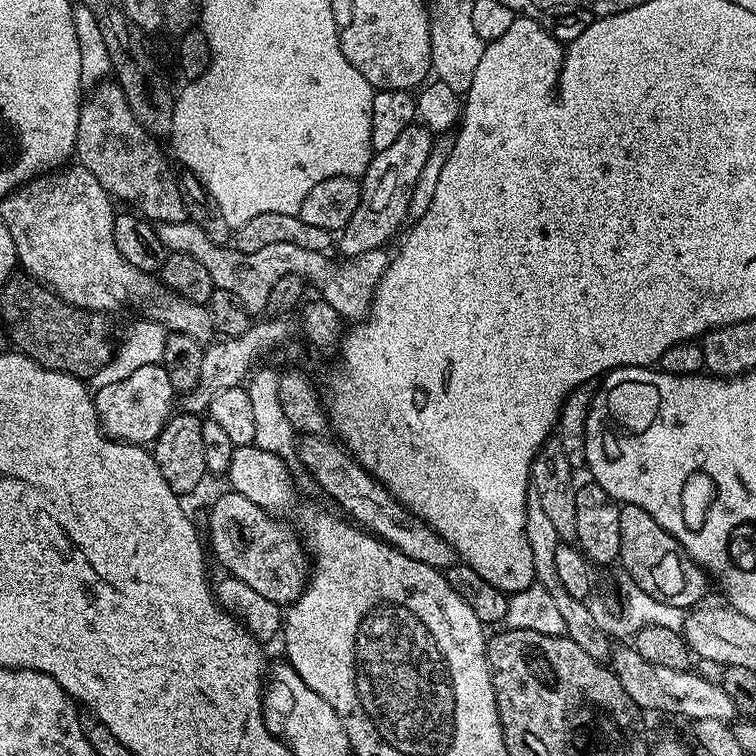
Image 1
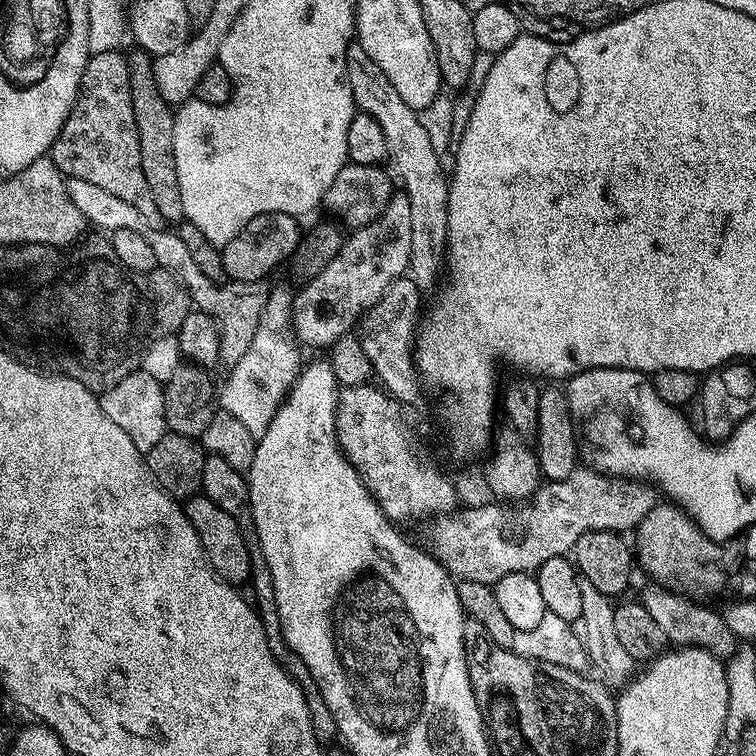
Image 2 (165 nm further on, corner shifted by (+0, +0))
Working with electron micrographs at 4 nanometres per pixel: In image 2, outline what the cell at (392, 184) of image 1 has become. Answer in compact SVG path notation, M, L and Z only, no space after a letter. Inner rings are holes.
M403 190L393 191L382 214L374 222L355 229L330 266L293 295L293 335L301 345L328 348L355 327L364 312L382 296L386 286L408 272L410 229L410 198Z

